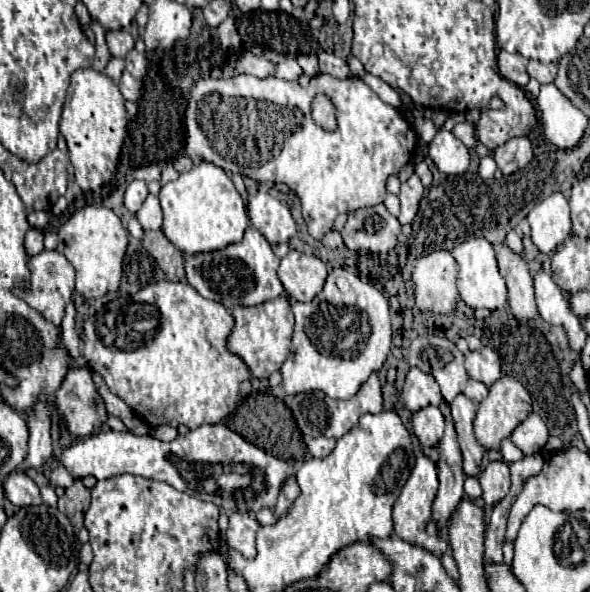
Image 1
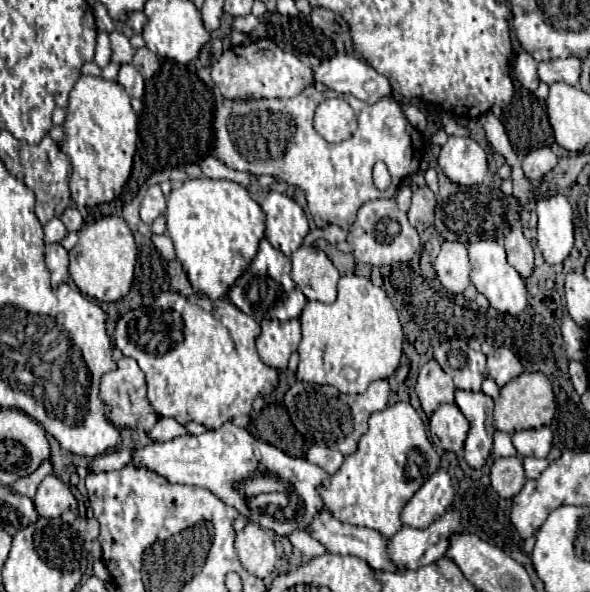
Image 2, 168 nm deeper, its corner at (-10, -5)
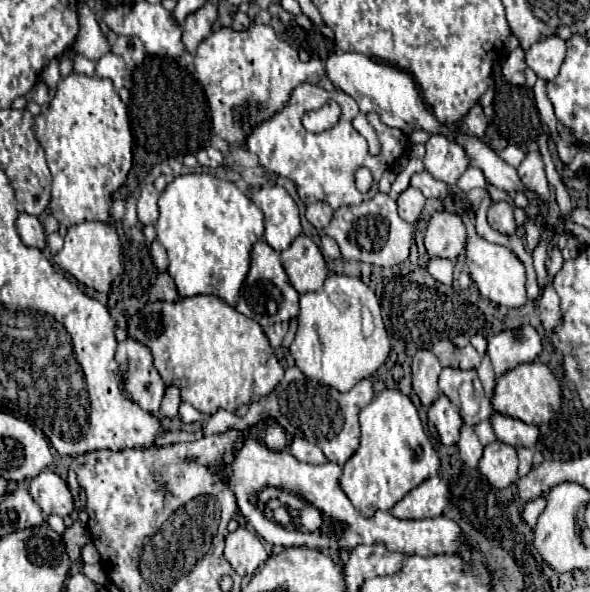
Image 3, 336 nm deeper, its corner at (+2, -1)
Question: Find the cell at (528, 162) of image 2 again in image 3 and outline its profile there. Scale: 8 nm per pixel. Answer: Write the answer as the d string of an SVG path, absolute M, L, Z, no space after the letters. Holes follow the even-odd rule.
M530 148L528 150L528 156L518 166L518 176L520 176L520 180L522 180L526 190L536 192L536 196L542 202L550 200L550 188L548 188L548 182L546 182L544 162L542 162L542 156L540 156L538 148Z

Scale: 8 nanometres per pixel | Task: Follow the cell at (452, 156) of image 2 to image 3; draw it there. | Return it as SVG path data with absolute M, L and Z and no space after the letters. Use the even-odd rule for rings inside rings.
M432 134L426 142L426 154L422 158L424 168L436 178L454 186L464 170L470 166L464 148L448 140L442 134Z

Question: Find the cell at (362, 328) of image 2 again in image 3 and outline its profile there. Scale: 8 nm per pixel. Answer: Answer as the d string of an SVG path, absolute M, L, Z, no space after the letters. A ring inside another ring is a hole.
M334 274L320 292L300 296L298 332L290 344L290 354L308 378L348 392L358 380L374 374L388 358L388 352L390 340L380 316L378 298L360 278Z

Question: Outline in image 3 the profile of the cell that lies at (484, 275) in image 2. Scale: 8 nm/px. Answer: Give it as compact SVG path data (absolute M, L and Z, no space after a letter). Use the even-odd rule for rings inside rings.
M474 212L462 215L462 220L468 232L468 252L466 252L466 262L468 262L468 272L472 280L476 282L480 294L500 306L508 308L518 308L526 304L526 270L522 260L508 248L500 244L486 242L482 236L478 236L475 230L476 217Z

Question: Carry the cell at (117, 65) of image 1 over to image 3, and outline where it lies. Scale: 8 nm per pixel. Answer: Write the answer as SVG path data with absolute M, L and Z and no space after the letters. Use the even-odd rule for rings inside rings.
M68 50L66 54L68 54L68 58L72 60L72 64L74 64L74 72L76 72L76 74L94 76L94 68L96 68L96 62L92 62L92 60L88 60L88 58L84 58L84 56L76 54L74 50Z

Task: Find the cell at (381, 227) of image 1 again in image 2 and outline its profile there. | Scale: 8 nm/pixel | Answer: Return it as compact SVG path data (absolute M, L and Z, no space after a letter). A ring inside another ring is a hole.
M372 200L358 210L354 224L348 230L348 242L352 244L352 254L358 262L372 266L386 266L394 262L408 262L414 258L416 248L420 246L418 232L408 224L404 212L398 210L396 200Z

